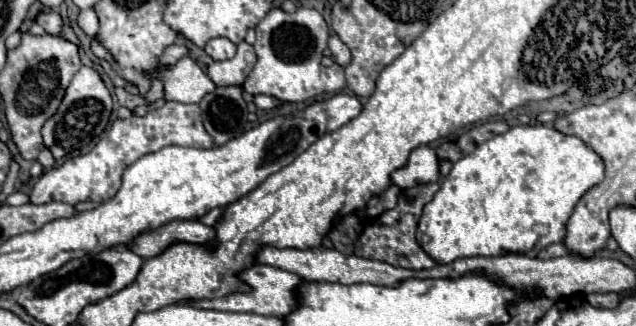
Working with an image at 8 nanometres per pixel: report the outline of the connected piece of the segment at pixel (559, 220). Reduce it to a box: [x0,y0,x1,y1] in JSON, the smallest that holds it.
[416,124,604,264]

